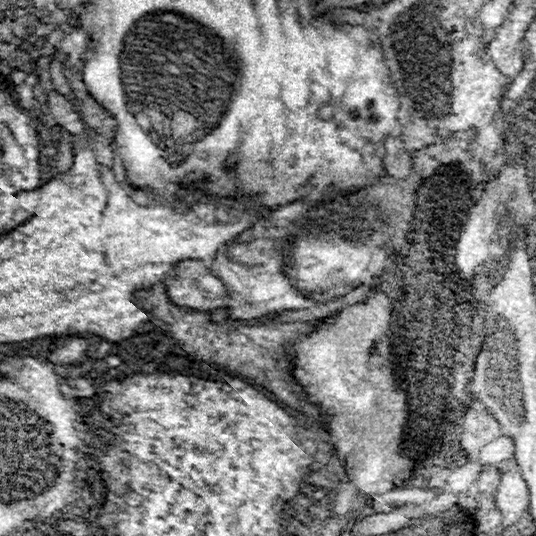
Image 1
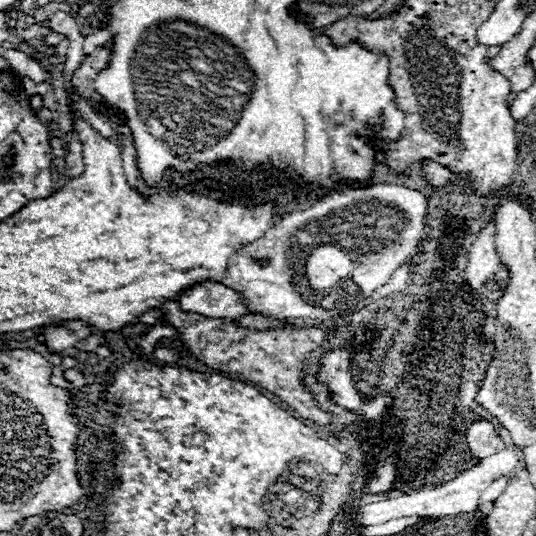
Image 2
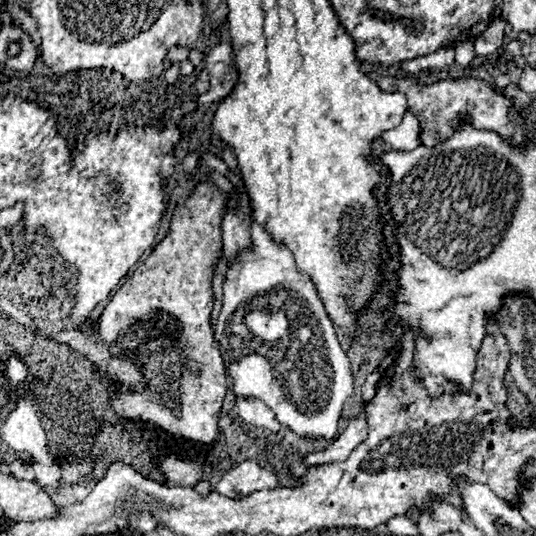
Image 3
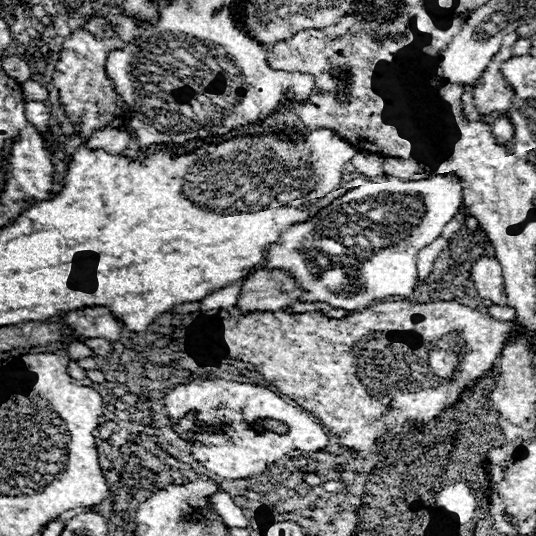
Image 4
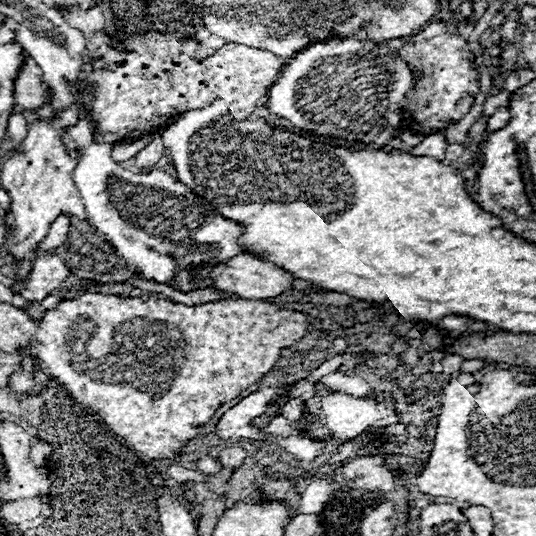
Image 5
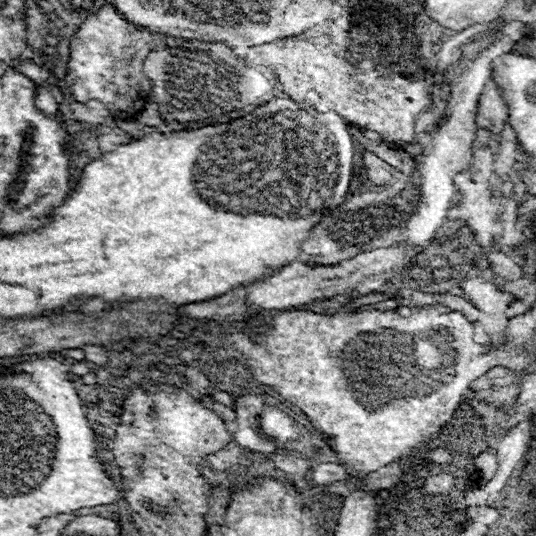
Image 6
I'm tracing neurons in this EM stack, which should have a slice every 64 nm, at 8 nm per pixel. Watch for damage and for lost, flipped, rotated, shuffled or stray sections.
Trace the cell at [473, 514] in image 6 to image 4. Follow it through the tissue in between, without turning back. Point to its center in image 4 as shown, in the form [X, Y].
[527, 528]

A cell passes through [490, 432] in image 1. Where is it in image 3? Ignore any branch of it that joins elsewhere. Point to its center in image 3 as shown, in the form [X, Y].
[73, 471]

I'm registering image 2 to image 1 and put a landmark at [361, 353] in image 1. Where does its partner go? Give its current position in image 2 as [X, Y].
[372, 361]

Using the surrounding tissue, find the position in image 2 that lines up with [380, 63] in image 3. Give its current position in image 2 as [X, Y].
[55, 171]

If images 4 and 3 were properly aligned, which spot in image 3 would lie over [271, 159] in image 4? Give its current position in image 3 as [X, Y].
[379, 289]

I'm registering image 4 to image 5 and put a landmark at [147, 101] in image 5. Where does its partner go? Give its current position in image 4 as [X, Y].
[369, 116]

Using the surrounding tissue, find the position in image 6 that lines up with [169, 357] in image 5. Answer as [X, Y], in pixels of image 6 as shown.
[357, 369]

